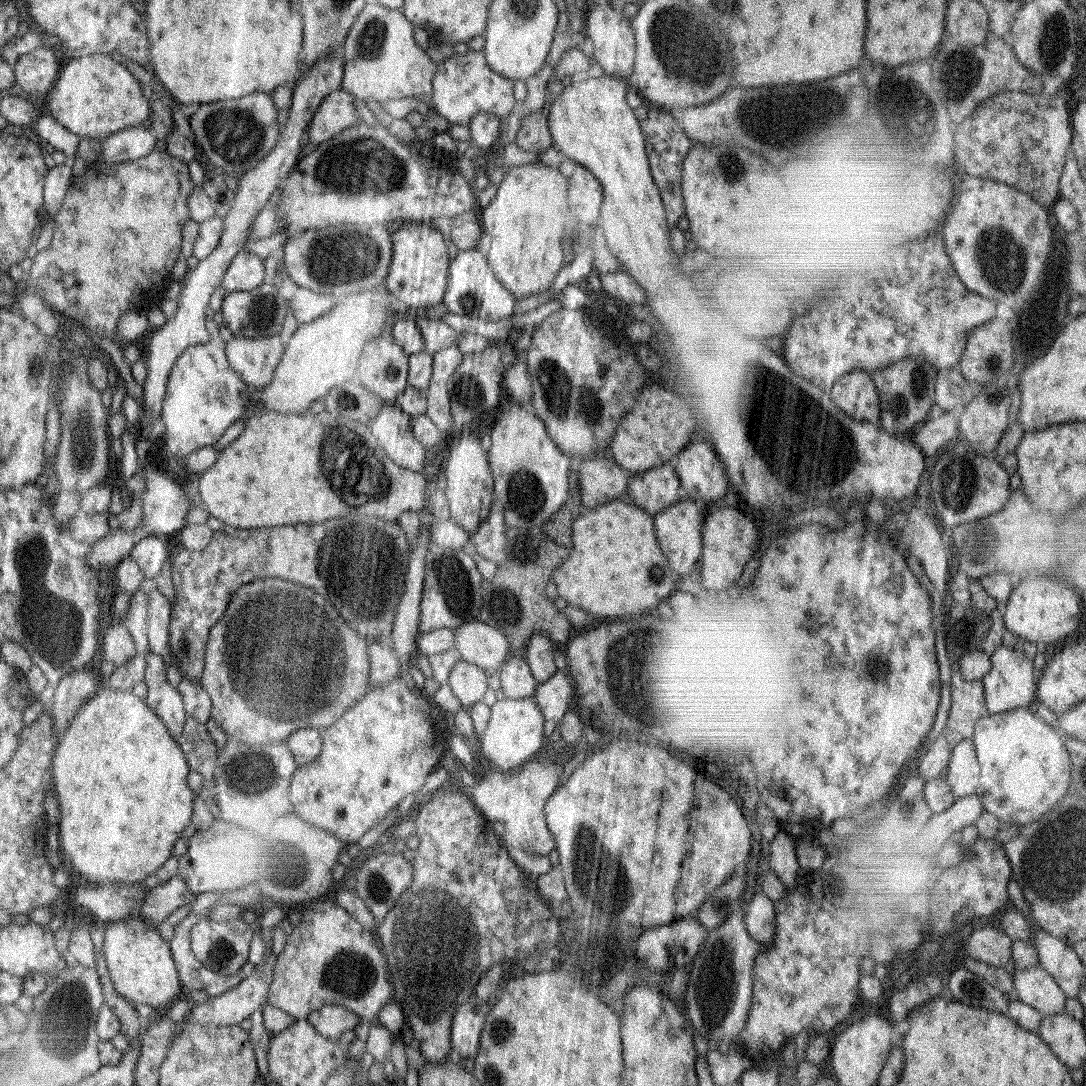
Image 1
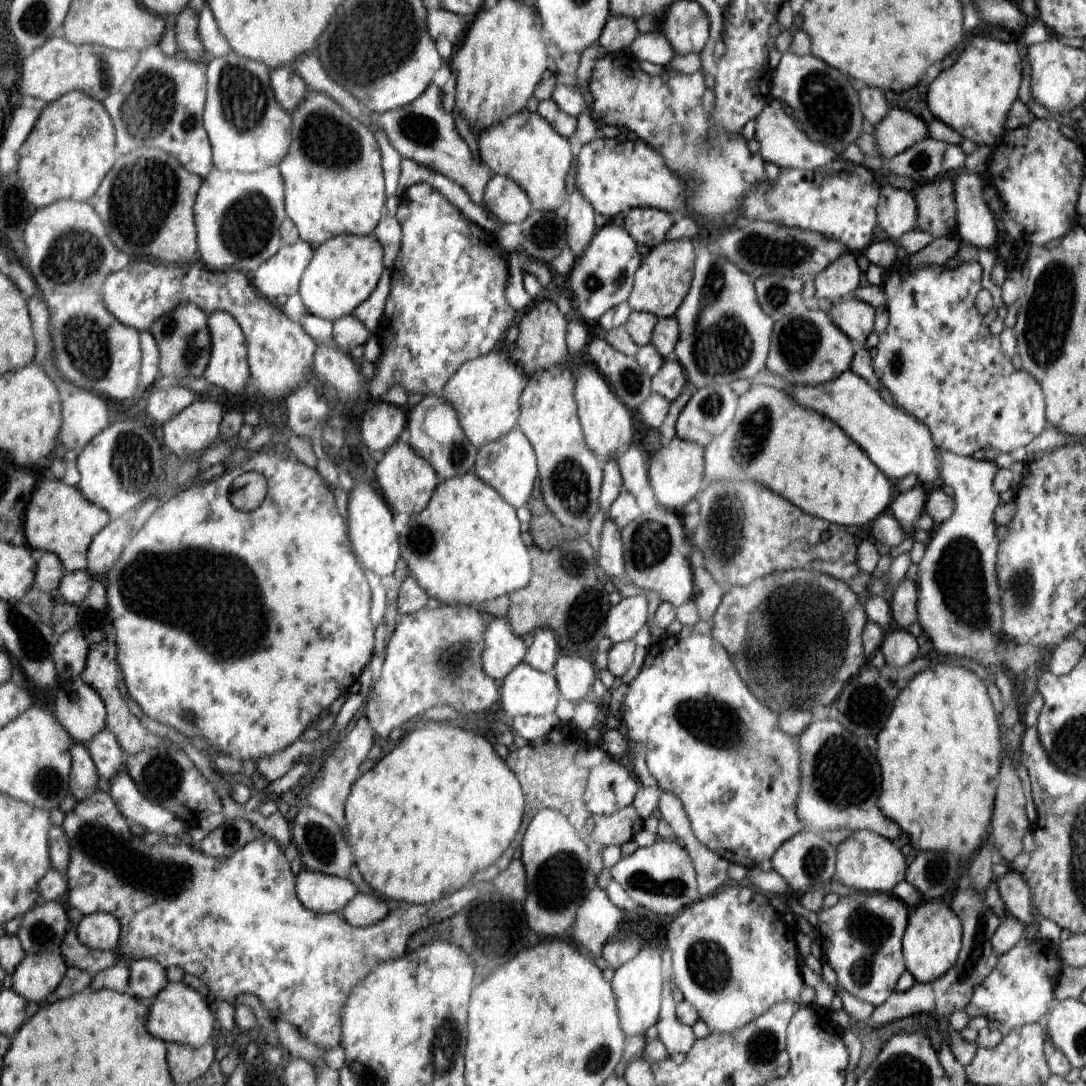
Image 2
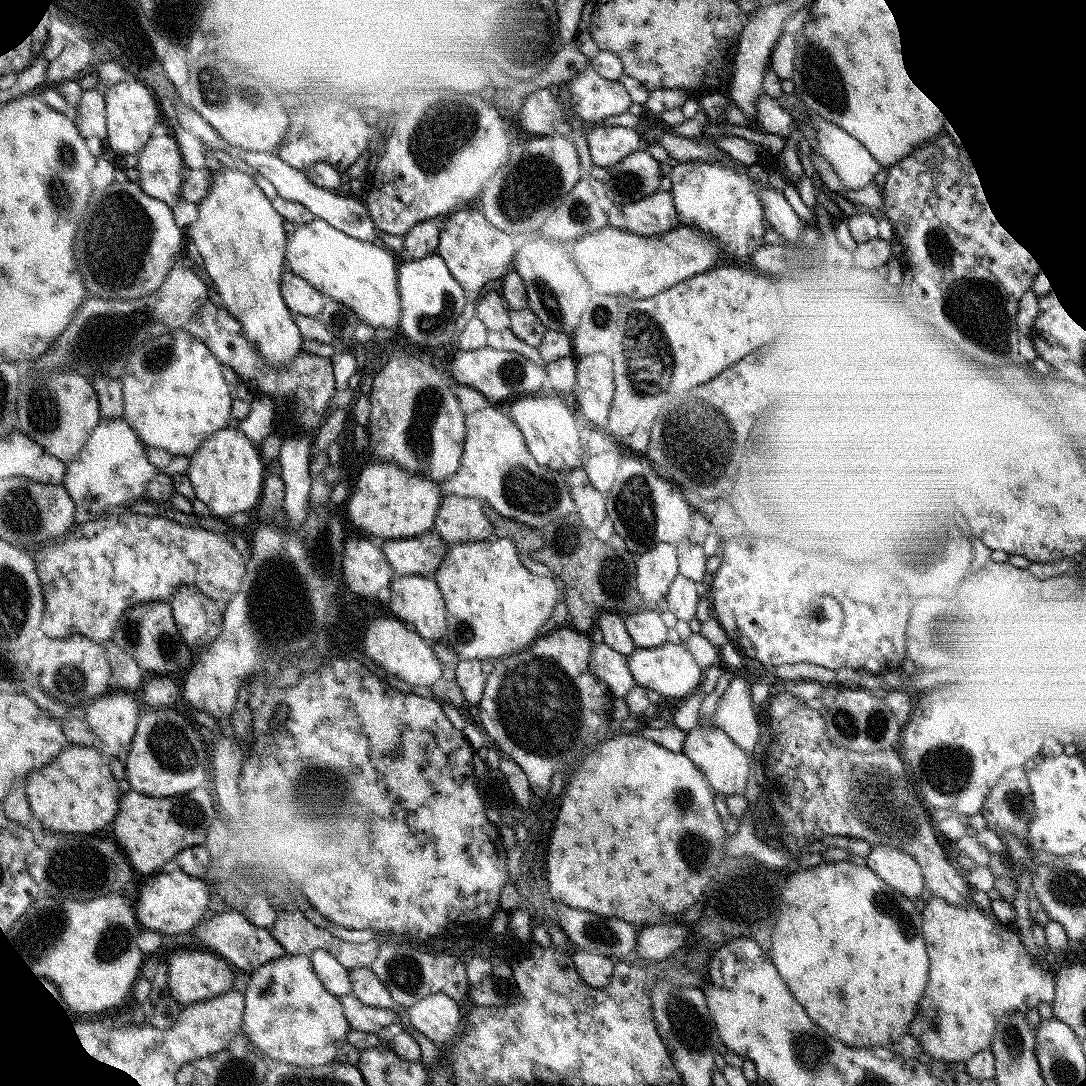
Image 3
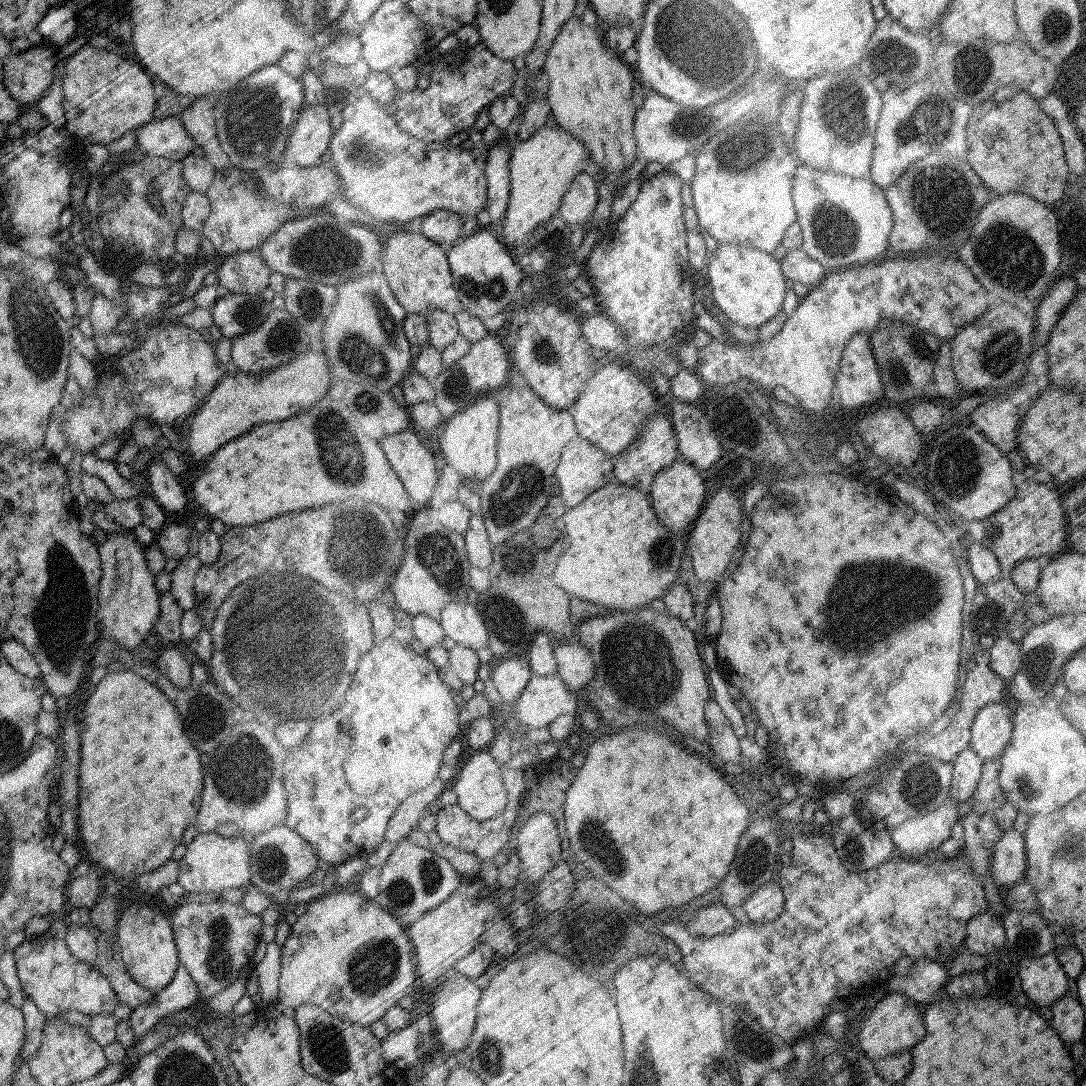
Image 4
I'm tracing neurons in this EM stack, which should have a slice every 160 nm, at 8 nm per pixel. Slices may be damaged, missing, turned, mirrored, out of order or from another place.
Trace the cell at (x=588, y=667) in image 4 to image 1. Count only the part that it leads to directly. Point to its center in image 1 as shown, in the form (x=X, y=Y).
(x=554, y=697)

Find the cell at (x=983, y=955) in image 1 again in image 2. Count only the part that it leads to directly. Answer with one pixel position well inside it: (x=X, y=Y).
(x=101, y=932)

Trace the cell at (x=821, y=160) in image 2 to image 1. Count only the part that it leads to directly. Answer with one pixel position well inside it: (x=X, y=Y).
(x=338, y=113)

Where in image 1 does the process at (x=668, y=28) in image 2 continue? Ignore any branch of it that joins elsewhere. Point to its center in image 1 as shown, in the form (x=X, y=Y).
(x=382, y=61)

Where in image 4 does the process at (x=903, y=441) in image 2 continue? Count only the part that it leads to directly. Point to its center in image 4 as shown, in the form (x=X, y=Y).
(x=241, y=402)

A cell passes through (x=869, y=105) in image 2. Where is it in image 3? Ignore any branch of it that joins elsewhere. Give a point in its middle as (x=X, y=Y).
(x=569, y=3)

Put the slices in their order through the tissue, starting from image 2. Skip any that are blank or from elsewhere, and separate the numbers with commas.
2, 4, 3, 1

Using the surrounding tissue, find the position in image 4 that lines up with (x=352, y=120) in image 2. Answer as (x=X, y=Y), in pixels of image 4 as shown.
(x=733, y=120)

